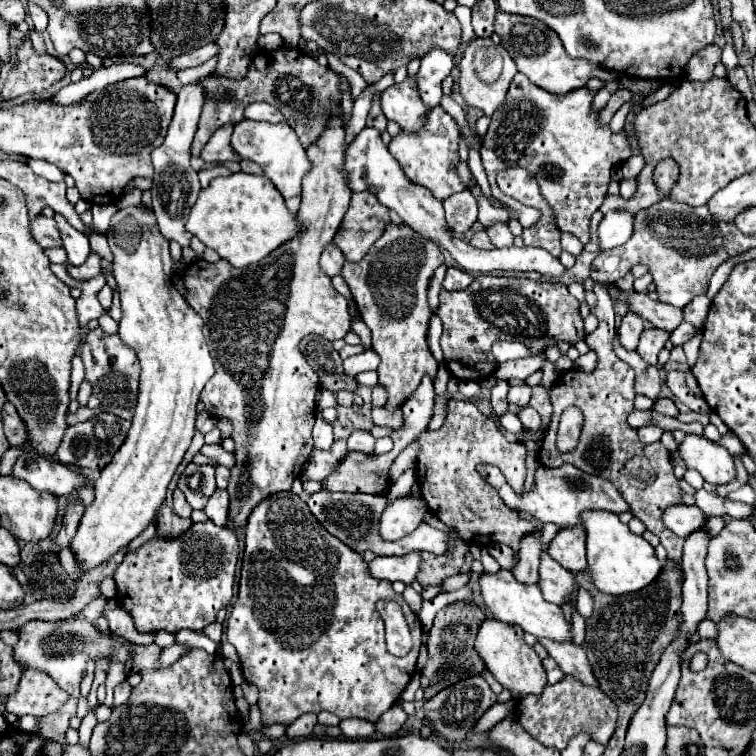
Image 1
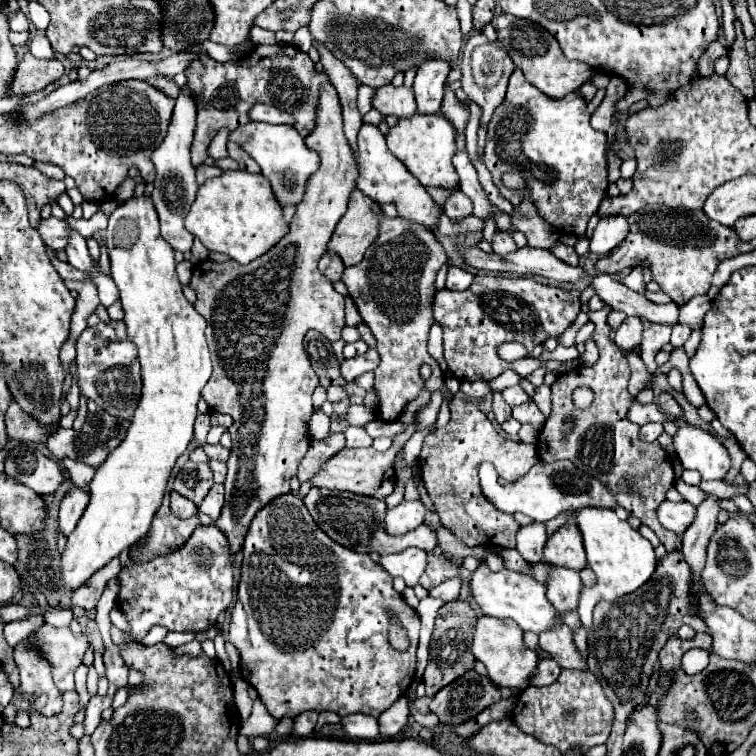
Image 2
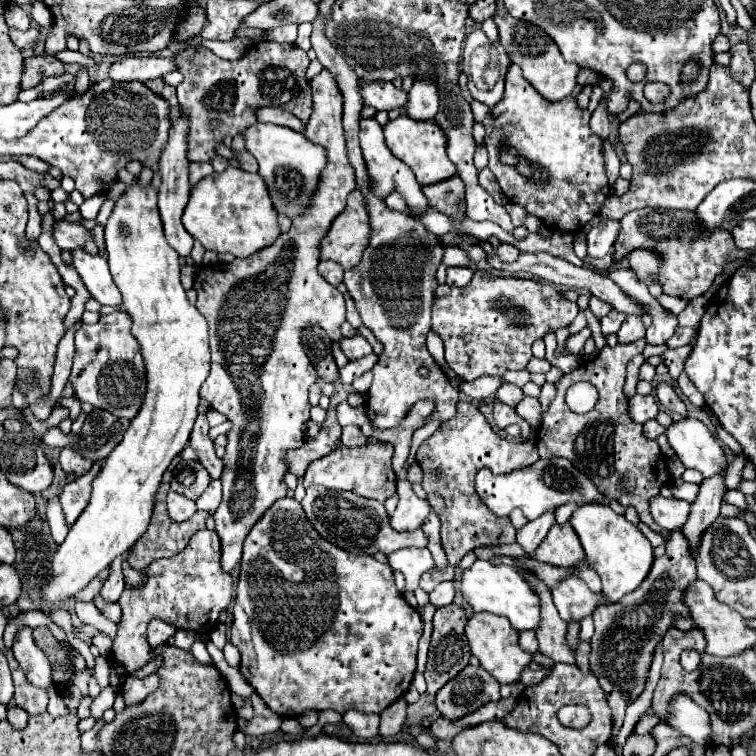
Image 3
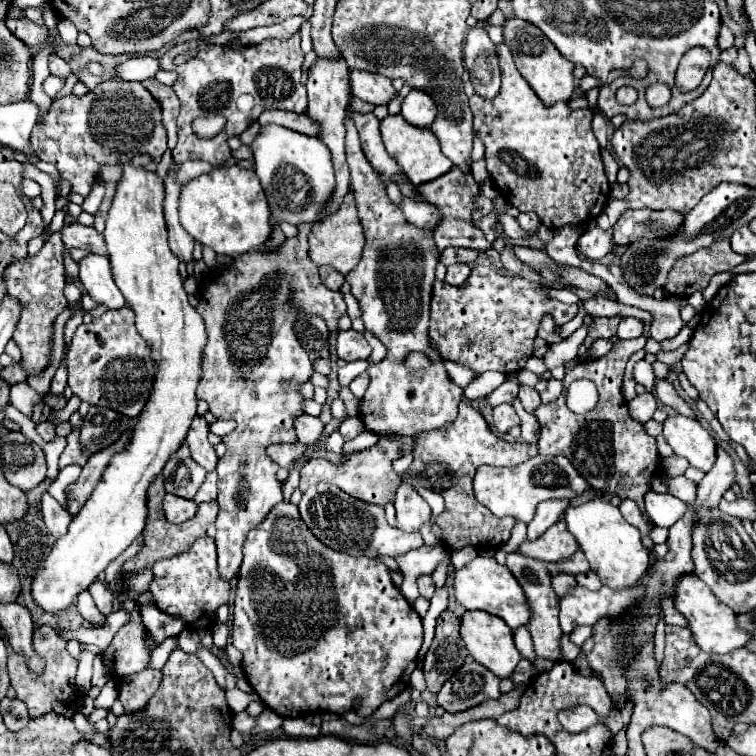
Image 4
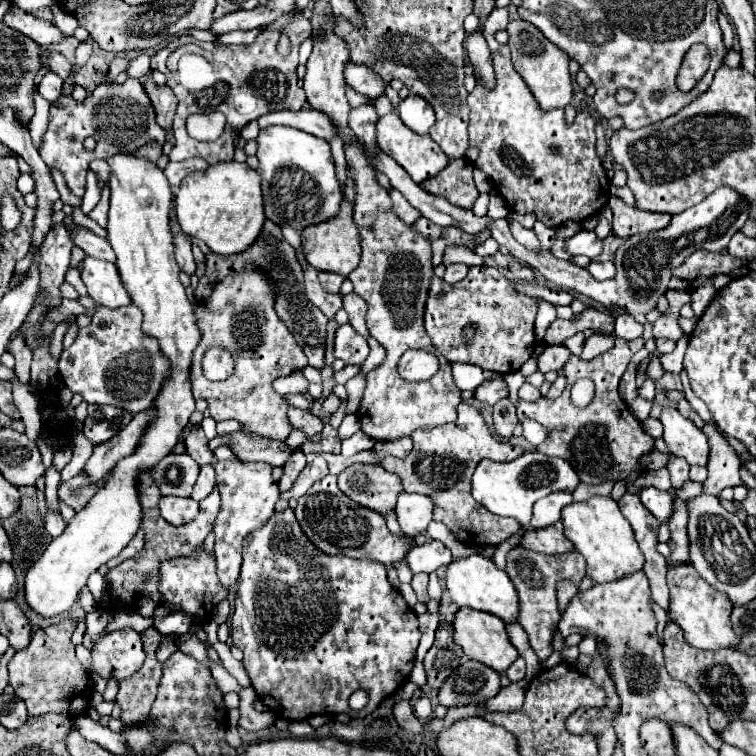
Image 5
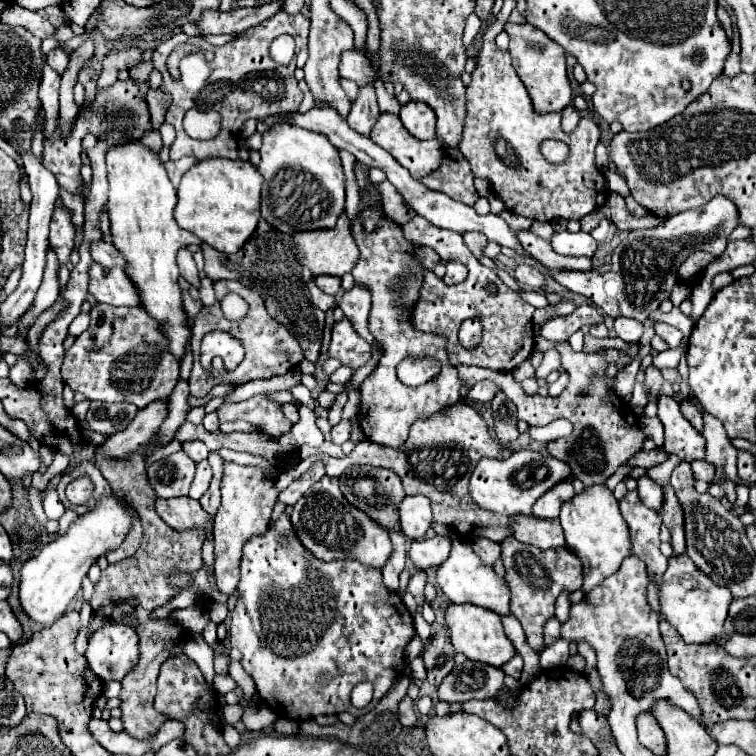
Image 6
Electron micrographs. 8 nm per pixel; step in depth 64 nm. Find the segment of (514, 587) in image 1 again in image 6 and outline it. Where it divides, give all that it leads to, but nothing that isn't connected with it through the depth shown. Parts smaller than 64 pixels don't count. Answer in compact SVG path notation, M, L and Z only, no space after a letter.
M458 536L452 542L452 552L450 552L448 560L444 564L440 564L440 568L436 568L436 582L438 582L440 590L448 596L448 600L454 604L470 602L470 604L494 610L500 616L510 614L510 608L508 608L510 590L508 590L506 582L496 576L492 566L484 566L480 562L480 558L474 554L470 542L458 540Z

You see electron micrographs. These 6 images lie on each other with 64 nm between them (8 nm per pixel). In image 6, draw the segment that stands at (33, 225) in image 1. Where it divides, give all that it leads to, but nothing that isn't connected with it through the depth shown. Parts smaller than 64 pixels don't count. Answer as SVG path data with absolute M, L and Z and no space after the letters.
M106 240L94 242L92 248L90 248L90 254L92 254L94 262L98 262L104 268L112 268L112 266L126 268L124 256L120 256L120 252L116 252L116 248L114 248L112 242L106 242Z

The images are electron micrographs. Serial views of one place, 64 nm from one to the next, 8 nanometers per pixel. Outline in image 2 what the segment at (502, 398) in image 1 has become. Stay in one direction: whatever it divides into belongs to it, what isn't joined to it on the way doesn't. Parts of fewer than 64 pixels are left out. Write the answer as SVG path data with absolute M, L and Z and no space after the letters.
M494 392L492 408L494 408L494 416L496 416L496 422L498 422L498 424L504 424L506 420L512 418L512 408L504 402L504 398L502 398L500 392Z

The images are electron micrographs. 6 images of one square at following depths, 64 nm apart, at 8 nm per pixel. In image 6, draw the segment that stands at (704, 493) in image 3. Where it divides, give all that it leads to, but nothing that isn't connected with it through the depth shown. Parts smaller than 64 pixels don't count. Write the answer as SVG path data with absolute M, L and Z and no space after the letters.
M708 412L702 414L704 418L704 430L702 436L706 438L706 460L710 464L716 464L718 478L730 478L738 484L736 474L736 448L730 444L722 424Z

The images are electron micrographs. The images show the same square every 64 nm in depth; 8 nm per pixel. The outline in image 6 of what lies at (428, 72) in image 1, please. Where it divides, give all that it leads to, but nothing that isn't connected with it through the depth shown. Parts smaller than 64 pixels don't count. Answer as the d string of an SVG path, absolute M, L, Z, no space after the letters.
M410 100L400 110L400 120L404 128L418 140L430 140L436 138L436 114L428 104Z

